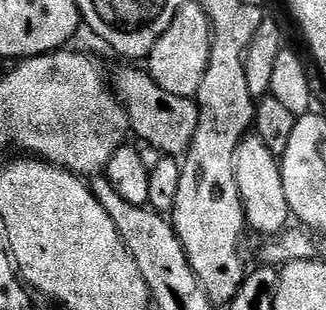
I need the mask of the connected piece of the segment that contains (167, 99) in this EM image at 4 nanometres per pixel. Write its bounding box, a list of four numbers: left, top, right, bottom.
[111,64,199,156]

